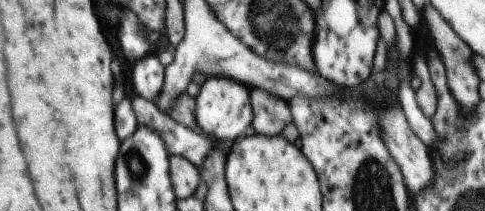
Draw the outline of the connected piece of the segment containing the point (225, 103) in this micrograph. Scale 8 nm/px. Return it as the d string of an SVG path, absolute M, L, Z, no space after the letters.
M209 76L195 97L195 118L204 134L229 142L250 131L253 120L250 89L230 78Z

